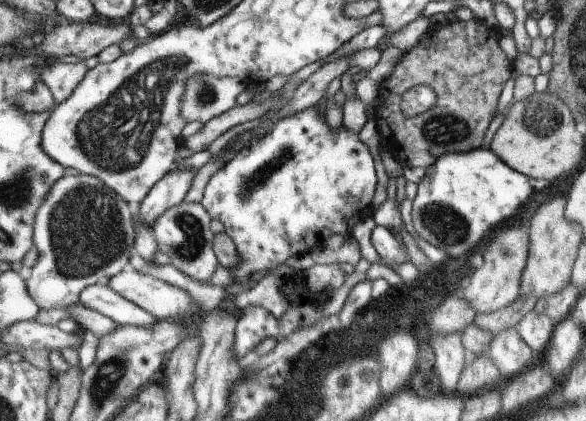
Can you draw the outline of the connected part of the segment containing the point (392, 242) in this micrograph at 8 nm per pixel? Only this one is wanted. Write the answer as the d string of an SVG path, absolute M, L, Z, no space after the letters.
M375 226L372 231L372 245L380 258L381 265L393 269L409 263L410 258L394 229Z

